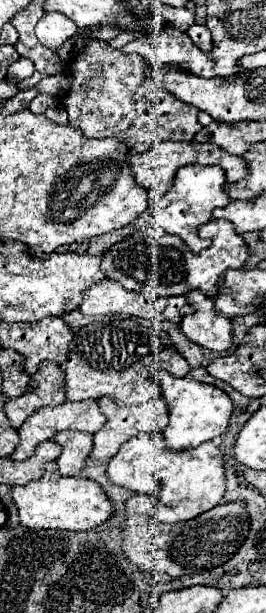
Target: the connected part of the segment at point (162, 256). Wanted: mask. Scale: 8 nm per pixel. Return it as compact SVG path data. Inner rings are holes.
M212 219L198 229L204 239L210 239L212 245L200 253L192 253L190 247L176 235L128 235L120 243L114 243L102 255L104 275L112 281L124 285L124 289L132 289L144 293L148 297L172 297L172 295L186 295L190 289L200 289L206 297L216 297L222 273L226 269L242 269L248 259L248 247L242 235L236 233L234 225L224 219Z

